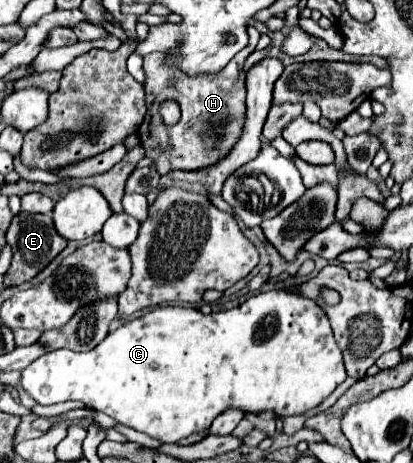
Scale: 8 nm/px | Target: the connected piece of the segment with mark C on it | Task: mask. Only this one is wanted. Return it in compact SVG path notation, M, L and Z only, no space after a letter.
M273 289L249 297L235 309L209 315L193 307L157 307L121 325L91 351L75 353L57 349L45 353L23 369L21 385L39 405L77 399L89 409L111 415L121 425L147 433L163 443L177 443L191 433L207 429L229 407L245 413L271 409L279 417L305 413L327 399L345 377L343 355L323 309L299 293Z

